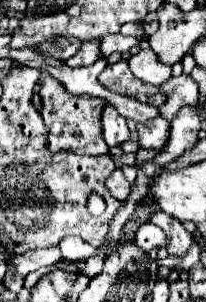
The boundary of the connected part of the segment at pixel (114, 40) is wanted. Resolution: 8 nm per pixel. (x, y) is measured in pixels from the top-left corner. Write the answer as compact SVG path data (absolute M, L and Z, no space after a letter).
M106 35L100 43L100 51L104 57L108 57L110 53L118 51L118 53L126 53L130 51L134 45L140 45L140 39L138 37L126 37L126 35Z

